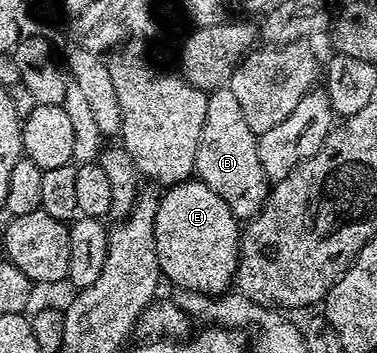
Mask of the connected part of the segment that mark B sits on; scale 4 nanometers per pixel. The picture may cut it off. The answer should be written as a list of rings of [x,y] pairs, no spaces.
[[[229,86],[216,88],[208,95],[205,126],[201,126],[194,175],[227,203],[240,222],[250,220],[265,206],[269,181],[261,166],[259,141],[255,132],[249,130],[245,114],[241,114],[241,106]]]

